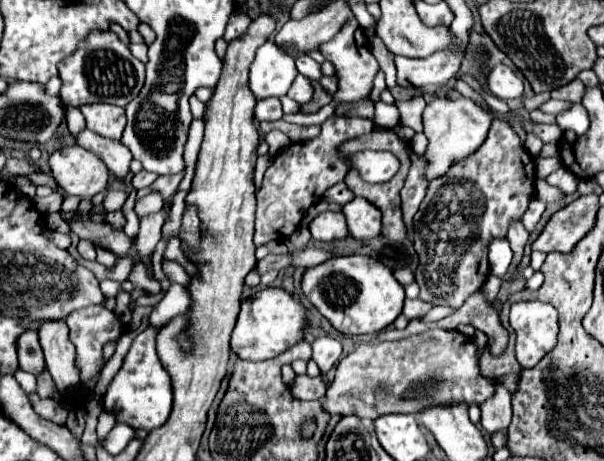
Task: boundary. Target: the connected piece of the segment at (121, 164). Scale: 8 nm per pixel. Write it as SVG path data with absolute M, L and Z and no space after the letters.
M85 129L79 133L77 143L81 147L85 147L87 151L95 153L99 159L103 159L103 163L115 175L117 181L127 179L129 163L131 163L131 151L127 147L123 147L121 141L111 141L111 139L99 137L97 133L91 133L89 129Z

